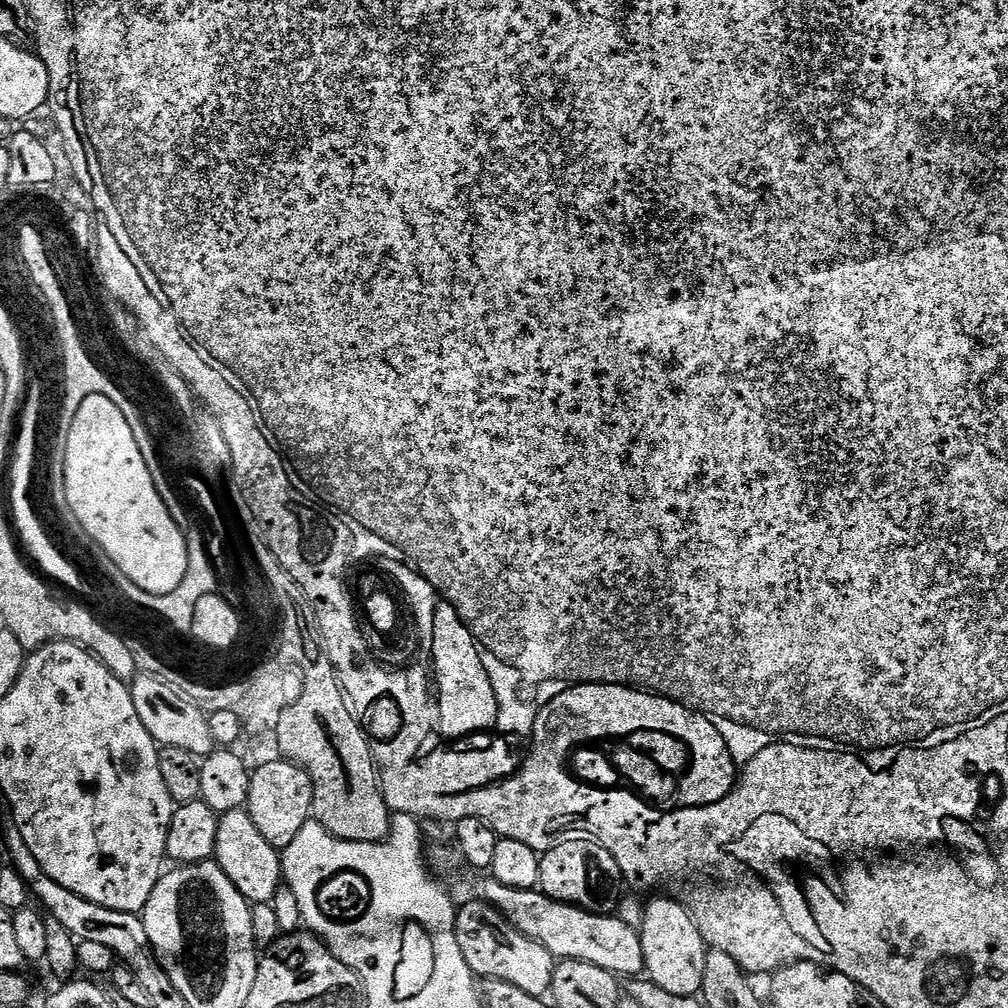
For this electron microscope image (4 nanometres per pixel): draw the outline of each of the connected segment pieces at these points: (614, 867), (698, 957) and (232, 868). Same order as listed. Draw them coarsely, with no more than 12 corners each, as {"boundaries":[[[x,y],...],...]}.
{"boundaries":[[[557,839],[539,891],[615,913],[626,888],[599,839]],[[657,895],[638,924],[647,975],[696,996],[709,949],[691,912]],[[244,808],[219,817],[214,859],[252,904],[282,887],[281,853]]]}

